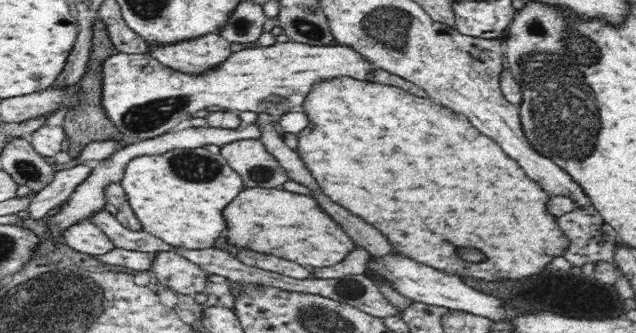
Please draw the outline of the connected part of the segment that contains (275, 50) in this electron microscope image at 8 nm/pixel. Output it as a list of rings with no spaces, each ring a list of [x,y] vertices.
[[[299,42],[276,43],[268,48],[240,50],[218,65],[213,71],[203,75],[188,75],[164,66],[160,61],[146,54],[116,53],[103,64],[102,104],[107,117],[122,134],[125,144],[156,138],[170,132],[182,120],[191,120],[192,114],[210,106],[230,108],[233,112],[244,110],[258,114],[270,114],[274,122],[279,122],[282,115],[292,110],[303,110],[303,102],[312,87],[319,82],[338,77],[350,77],[358,81],[367,80],[376,67],[365,56],[348,46],[310,46]]]

